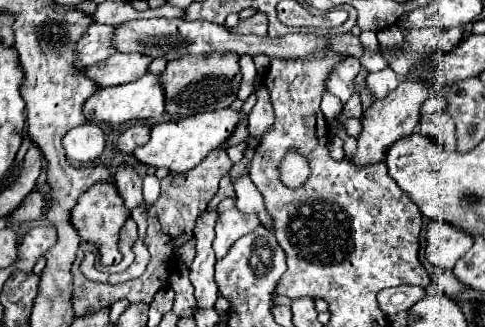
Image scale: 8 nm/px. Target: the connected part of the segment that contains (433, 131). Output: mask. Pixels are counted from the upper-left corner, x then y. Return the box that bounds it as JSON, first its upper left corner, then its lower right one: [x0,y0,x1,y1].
[419,113,455,149]

